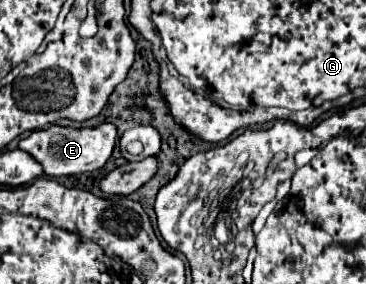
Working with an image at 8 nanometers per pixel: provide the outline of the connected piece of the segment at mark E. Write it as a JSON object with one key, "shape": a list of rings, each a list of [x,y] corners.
{"shape":[[[103,122],[95,128],[71,128],[53,124],[45,130],[35,130],[19,140],[19,148],[35,156],[37,162],[45,168],[45,174],[49,176],[71,176],[97,170],[109,160],[115,144],[117,144],[117,128],[111,122]]]}

